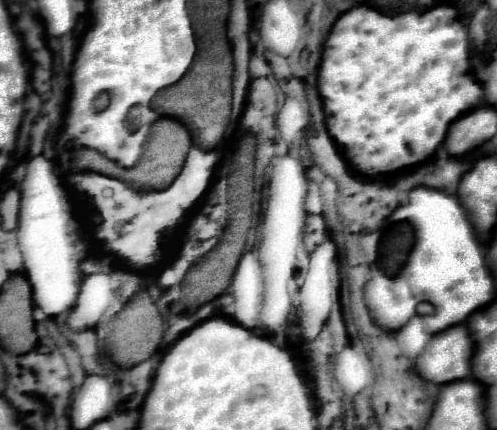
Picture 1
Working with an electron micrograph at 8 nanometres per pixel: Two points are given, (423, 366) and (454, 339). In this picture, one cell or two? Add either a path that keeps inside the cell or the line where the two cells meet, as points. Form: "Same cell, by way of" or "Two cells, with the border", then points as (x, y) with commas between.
Same cell, by way of (427, 356)

